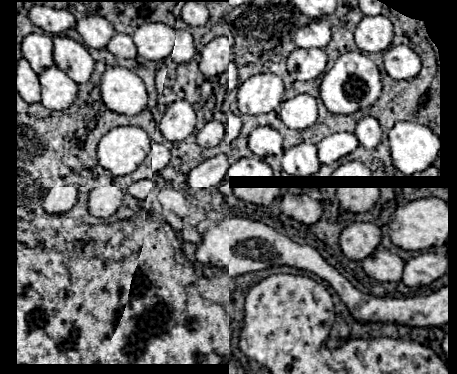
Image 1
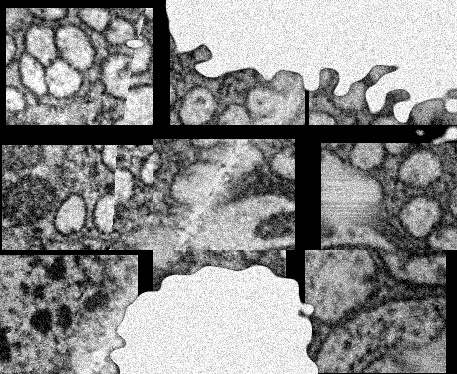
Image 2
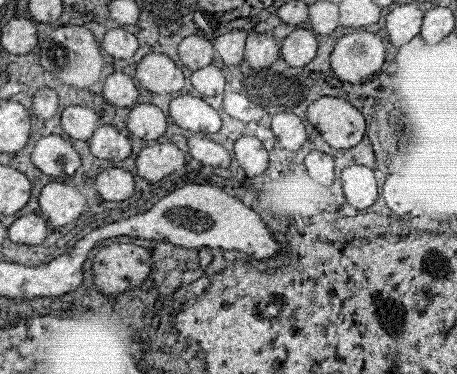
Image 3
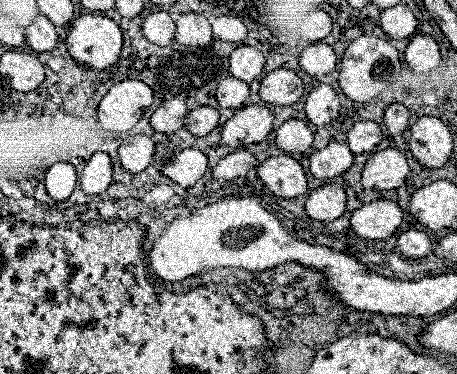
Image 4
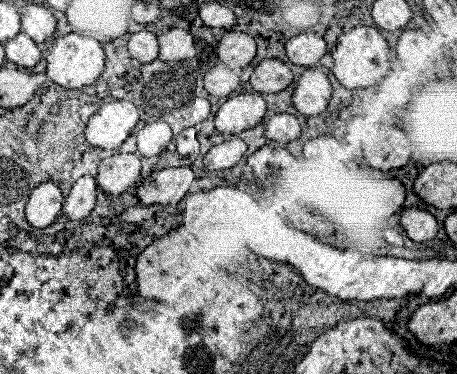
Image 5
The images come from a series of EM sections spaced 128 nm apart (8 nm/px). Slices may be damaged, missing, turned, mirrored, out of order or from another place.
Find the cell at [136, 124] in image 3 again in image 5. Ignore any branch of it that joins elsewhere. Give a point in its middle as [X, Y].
[282, 128]

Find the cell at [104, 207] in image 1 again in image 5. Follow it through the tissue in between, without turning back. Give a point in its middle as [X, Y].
[82, 200]

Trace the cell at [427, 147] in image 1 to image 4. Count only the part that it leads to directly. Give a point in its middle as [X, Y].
[431, 141]

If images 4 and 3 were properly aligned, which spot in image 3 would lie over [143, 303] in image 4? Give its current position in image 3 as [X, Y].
[304, 287]

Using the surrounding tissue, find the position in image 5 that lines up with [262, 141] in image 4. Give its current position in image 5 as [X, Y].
[258, 131]

